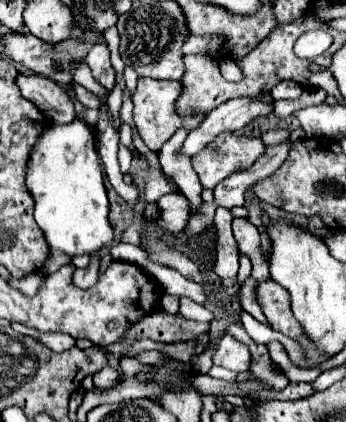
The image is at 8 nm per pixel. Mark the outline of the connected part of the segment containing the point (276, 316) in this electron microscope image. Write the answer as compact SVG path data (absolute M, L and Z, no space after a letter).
M274 280L258 282L256 300L258 300L262 312L266 314L266 318L272 322L274 330L280 330L282 334L300 342L310 362L308 368L316 368L320 362L329 359L327 355L321 354L314 347L311 340L304 334L304 330L300 330L300 322L296 322L292 308L290 308L288 292L278 282L274 282Z

